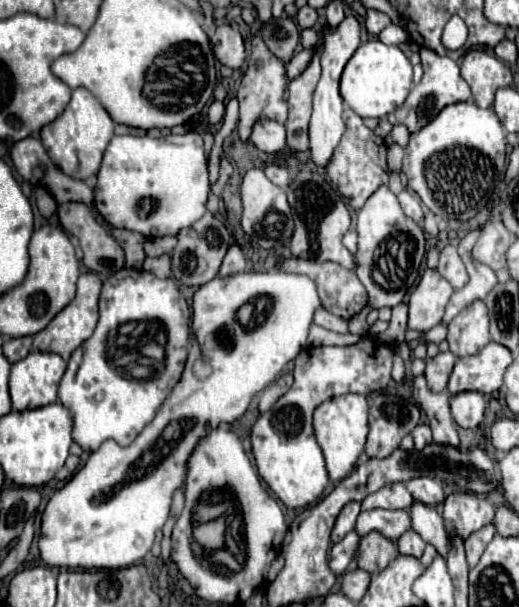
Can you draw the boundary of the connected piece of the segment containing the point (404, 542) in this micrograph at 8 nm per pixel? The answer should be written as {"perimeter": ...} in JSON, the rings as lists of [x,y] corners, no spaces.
{"perimeter":[[[406,531],[400,539],[398,539],[398,549],[402,555],[412,555],[416,559],[422,557],[426,543],[422,541],[422,537],[416,531]]]}

